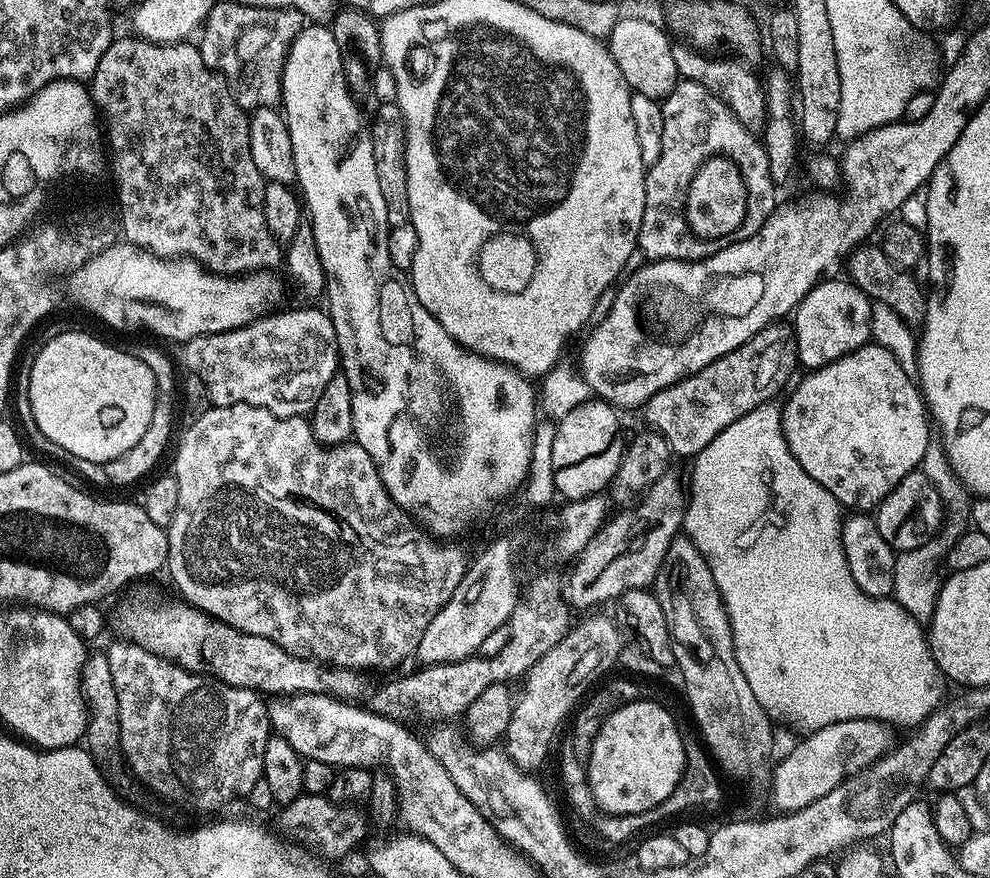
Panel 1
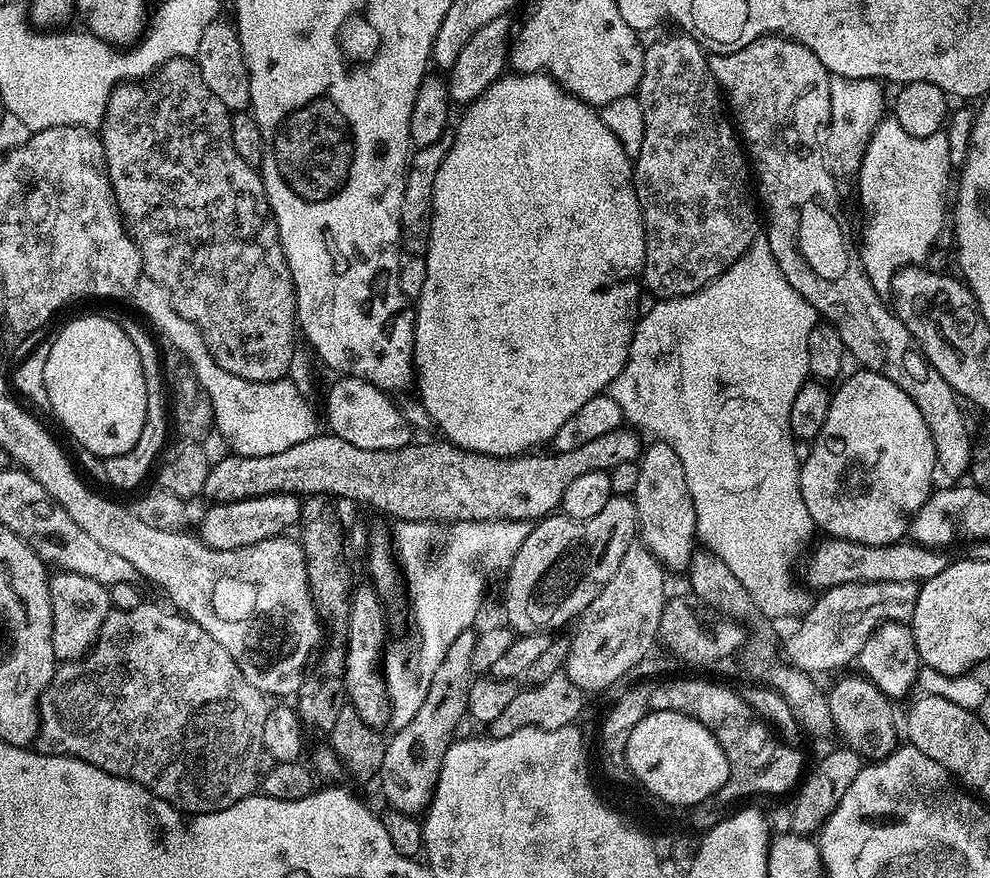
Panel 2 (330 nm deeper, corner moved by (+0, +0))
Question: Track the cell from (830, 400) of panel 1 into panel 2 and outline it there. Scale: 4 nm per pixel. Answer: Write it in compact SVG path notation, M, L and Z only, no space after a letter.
M856 370L856 373L849 380L847 378L841 379L838 387L840 389L835 389L832 392L832 401L830 402L830 410L826 414L826 422L822 422L822 430L816 435L815 440L811 441L809 448L812 449L809 450L808 457L806 455L803 457L800 465L802 502L806 502L806 510L810 510L810 518L813 525L819 531L820 528L824 531L821 533L838 540L849 540L855 544L869 544L870 546L883 548L905 539L912 522L912 517L928 501L929 496L934 491L932 475L937 475L938 472L934 438L932 437L932 432L926 426L926 422L922 418L918 406L914 406L912 399L902 390L898 390L898 386L894 386L894 382L890 382L890 378L886 378L883 374L874 374L867 370Z

